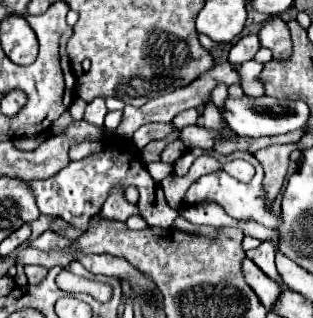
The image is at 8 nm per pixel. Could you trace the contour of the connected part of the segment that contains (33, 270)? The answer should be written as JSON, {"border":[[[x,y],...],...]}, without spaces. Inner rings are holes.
{"border":[[[26,265],[24,267],[26,271],[26,277],[28,277],[28,283],[40,283],[42,275],[46,275],[46,267],[38,267],[38,265]]]}

